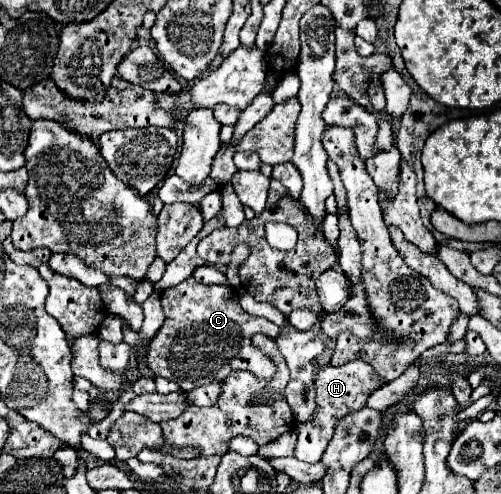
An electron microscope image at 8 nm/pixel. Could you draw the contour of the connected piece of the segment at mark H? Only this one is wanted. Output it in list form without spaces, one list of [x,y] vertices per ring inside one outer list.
[[[354,360],[348,362],[344,366],[324,366],[318,370],[316,374],[316,414],[312,420],[298,424],[296,432],[298,432],[298,444],[296,444],[296,452],[294,456],[302,462],[310,462],[316,464],[320,462],[328,442],[334,436],[334,428],[338,418],[344,418],[348,412],[356,412],[362,410],[370,398],[370,394],[374,390],[378,390],[380,386],[384,386],[384,380],[380,380],[376,376],[376,372],[372,370],[370,364]]]

